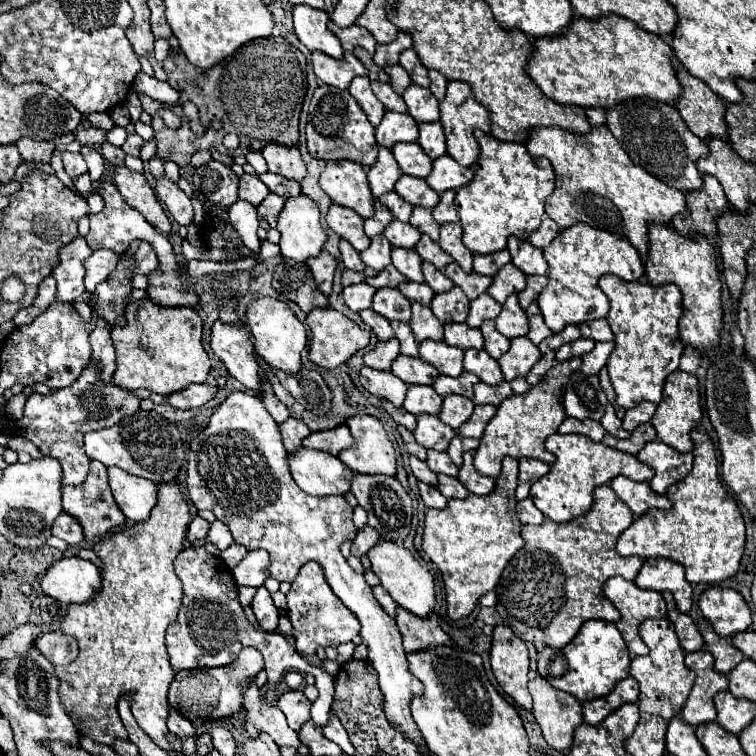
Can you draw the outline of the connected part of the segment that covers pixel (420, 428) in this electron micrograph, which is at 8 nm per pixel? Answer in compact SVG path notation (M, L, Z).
M421 414L417 416L417 428L415 428L415 440L425 446L425 448L433 448L433 450L447 450L451 438L457 434L453 428L449 428L447 424L443 424L439 420L439 416L433 414Z

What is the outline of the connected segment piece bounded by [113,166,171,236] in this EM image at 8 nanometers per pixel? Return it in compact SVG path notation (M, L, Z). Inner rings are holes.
M115 166L115 186L121 192L121 196L127 200L129 206L133 206L149 224L153 224L161 234L171 234L171 222L167 214L163 212L161 204L155 198L153 188L147 184L143 174L131 172L125 166Z

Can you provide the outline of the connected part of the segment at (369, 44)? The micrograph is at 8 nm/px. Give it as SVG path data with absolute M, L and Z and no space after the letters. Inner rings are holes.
M329 20L329 30L341 40L341 46L343 46L343 50L353 50L355 46L363 46L369 54L373 54L375 52L375 38L369 34L369 30L365 30L365 28L359 28L359 26L349 26L349 28L339 28L337 24L333 24L331 20Z

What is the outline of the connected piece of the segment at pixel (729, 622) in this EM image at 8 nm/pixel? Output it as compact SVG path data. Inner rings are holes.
M707 588L699 598L699 608L723 638L745 632L751 626L751 610L745 598L733 588Z

